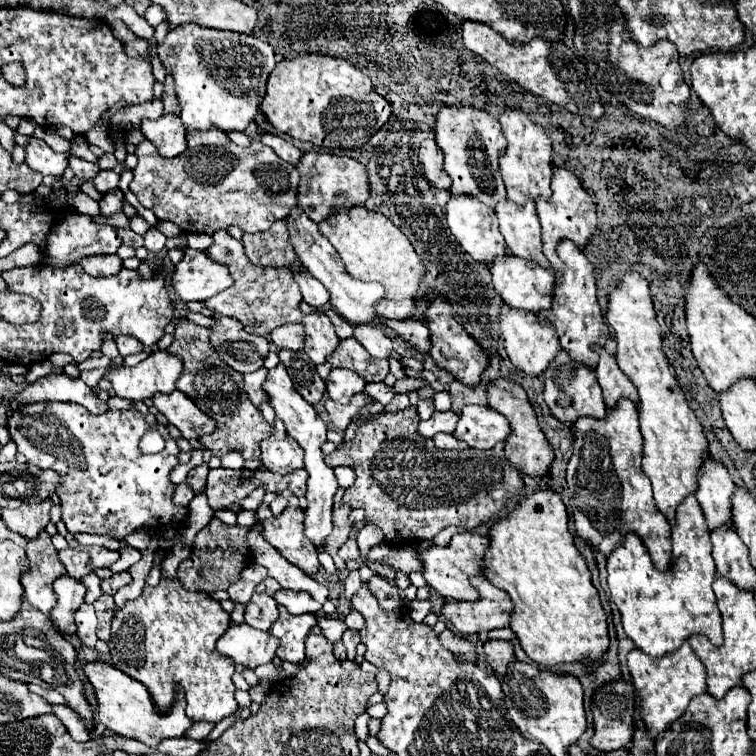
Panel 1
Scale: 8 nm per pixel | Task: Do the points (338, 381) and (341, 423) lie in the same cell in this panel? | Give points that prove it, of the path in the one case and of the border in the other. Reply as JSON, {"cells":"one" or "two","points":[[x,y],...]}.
{"cells":"two","points":[[327,398],[334,400],[335,402],[338,402],[342,405],[350,404],[353,398]]}

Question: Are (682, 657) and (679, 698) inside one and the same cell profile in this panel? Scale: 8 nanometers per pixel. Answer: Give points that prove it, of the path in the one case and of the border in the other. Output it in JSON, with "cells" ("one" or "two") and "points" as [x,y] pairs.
{"cells":"one","points":[[676,678]]}

